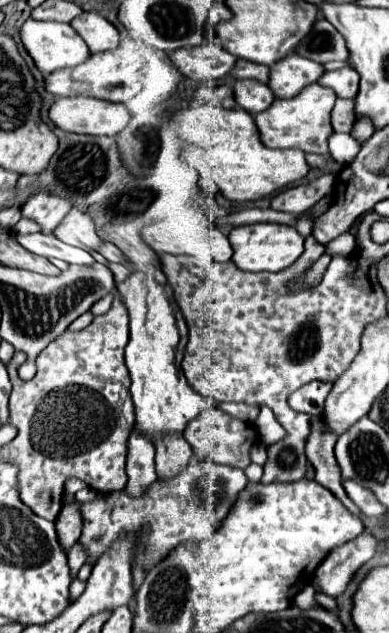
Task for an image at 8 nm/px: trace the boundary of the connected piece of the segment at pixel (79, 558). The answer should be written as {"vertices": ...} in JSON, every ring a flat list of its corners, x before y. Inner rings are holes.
{"vertices":[[75,542,75,546,69,550,69,564,73,566,73,578,77,576,77,572,79,572,79,568,85,564,85,560,87,560,87,554,85,554,85,548,79,544,79,542]]}

